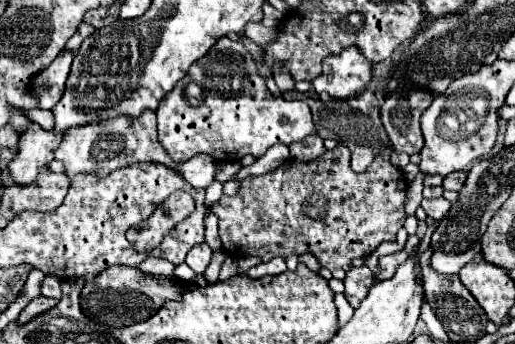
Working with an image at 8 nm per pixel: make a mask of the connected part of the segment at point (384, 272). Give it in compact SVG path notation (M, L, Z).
M412 235L412 237L408 237L408 241L406 241L406 245L404 245L404 249L400 253L394 253L394 255L388 255L388 257L380 257L378 259L378 271L374 275L374 281L390 279L396 273L398 265L402 265L412 255L412 251L414 251L416 245L418 245L418 237Z

